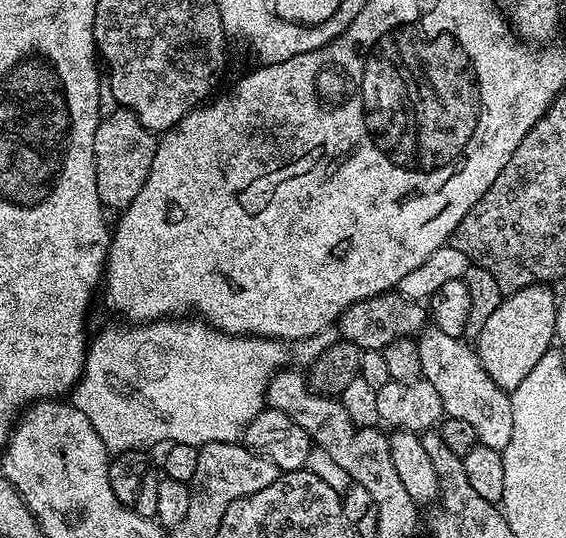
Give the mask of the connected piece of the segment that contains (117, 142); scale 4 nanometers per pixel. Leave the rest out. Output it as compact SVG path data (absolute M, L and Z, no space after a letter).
M112 110L100 119L93 150L97 170L97 194L104 209L128 208L137 198L137 194L141 194L153 166L156 147L156 133L147 129L132 112Z

